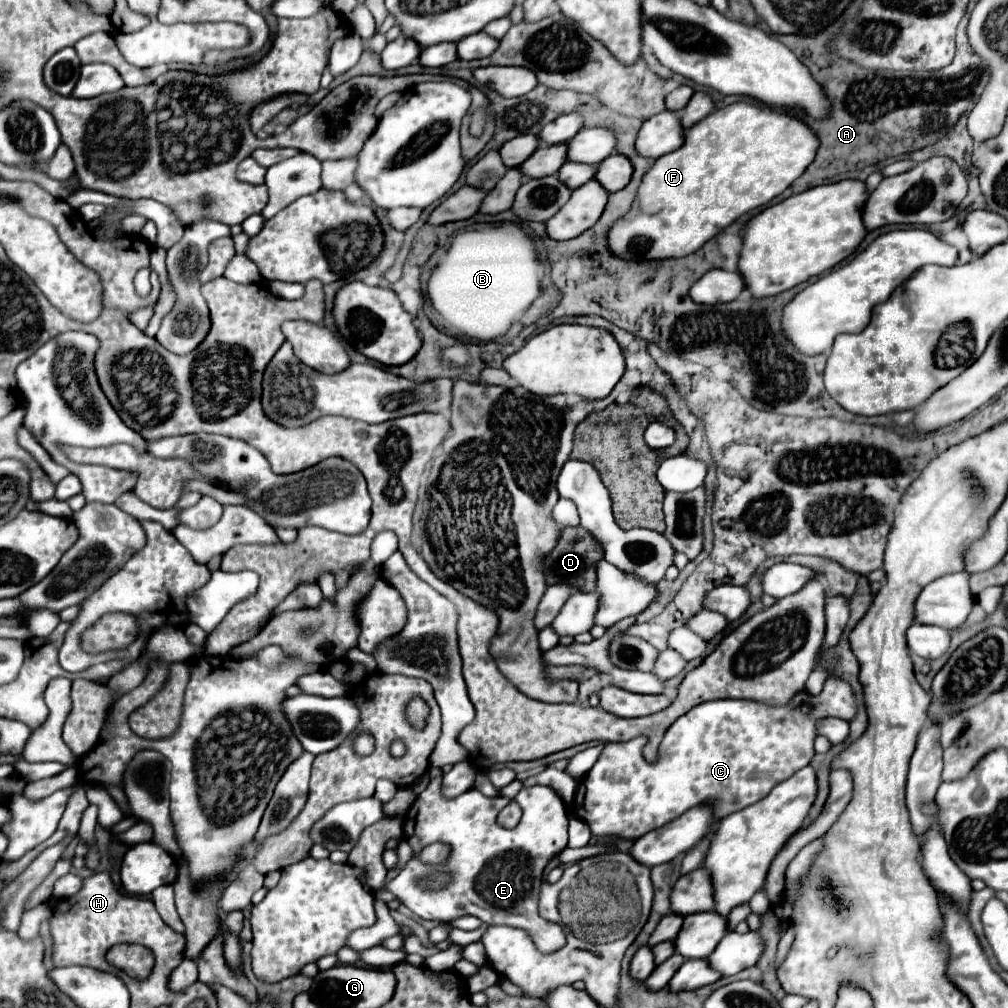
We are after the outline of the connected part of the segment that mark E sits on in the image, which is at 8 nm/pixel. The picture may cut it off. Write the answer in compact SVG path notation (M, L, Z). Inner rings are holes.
M432 779L430 785L416 797L416 801L410 805L410 809L404 813L402 829L404 839L412 847L414 853L418 853L422 847L442 841L452 847L452 855L448 863L444 865L424 865L418 859L410 859L408 865L402 869L402 873L388 883L388 891L392 891L408 909L412 909L422 919L434 919L442 923L452 923L454 919L462 915L474 915L480 921L488 925L514 925L522 927L530 933L534 945L542 953L552 953L564 945L564 933L558 923L548 923L538 915L538 889L542 883L542 871L546 863L566 847L568 843L568 813L562 803L562 799L556 795L554 789L534 785L528 789L522 789L514 801L522 807L522 819L514 829L504 829L496 823L496 815L500 809L508 805L506 797L486 797L478 789L470 789L456 799L440 799L440 785L442 779ZM430 875L448 875L450 885L442 889L426 889L420 885Z

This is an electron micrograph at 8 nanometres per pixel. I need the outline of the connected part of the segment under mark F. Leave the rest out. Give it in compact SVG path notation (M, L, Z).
M732 103L716 109L694 127L684 131L684 145L668 155L662 155L642 177L638 193L630 211L620 217L608 231L608 249L614 257L624 261L644 261L648 247L648 261L686 257L698 251L716 233L736 221L740 215L766 205L780 195L804 169L812 163L818 149L816 135L798 119L754 103Z

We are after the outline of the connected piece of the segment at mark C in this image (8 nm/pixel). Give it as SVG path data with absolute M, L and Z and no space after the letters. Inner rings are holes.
M828 677L826 683L824 683L822 693L816 695L816 697L810 697L806 691L800 691L800 693L798 693L788 705L784 705L782 709L766 707L766 705L762 705L762 703L746 701L746 699L716 699L716 701L710 701L710 703L700 703L698 707L690 709L686 715L678 717L678 719L670 725L670 729L666 731L666 735L664 735L664 739L662 739L662 745L660 745L660 751L658 751L658 759L656 759L654 763L648 763L648 761L644 759L644 755L642 755L642 747L644 747L644 743L646 743L644 737L632 739L632 741L628 741L628 743L604 743L604 749L602 749L598 761L594 763L594 767L592 767L592 769L580 779L580 783L578 783L578 789L576 789L574 801L572 801L572 813L574 813L578 819L586 821L586 823L590 825L592 835L596 835L596 837L618 835L618 837L638 839L638 837L642 837L642 835L646 835L646 833L650 833L650 831L654 831L654 829L666 825L668 821L672 821L674 817L682 815L682 813L684 813L686 809L690 809L690 807L696 807L696 805L700 805L700 803L712 803L712 805L714 805L714 815L716 815L716 823L714 823L714 829L716 829L716 827L718 827L718 821L720 821L722 817L726 817L726 815L730 815L730 813L734 813L734 811L738 811L738 809L742 809L742 807L748 807L748 805L760 801L762 797L766 797L766 795L772 791L774 785L778 785L780 781L788 779L788 777L794 775L798 769L802 769L802 767L806 767L806 765L810 763L810 759L812 759L812 755L814 755L814 737L818 735L818 733L816 733L816 721L818 721L818 719L822 719L822 717L840 717L840 719L850 721L854 715L856 715L856 699L854 699L854 695L852 695L852 689L850 689L850 685L848 685L846 681L842 681L842 679L838 679L838 677Z

